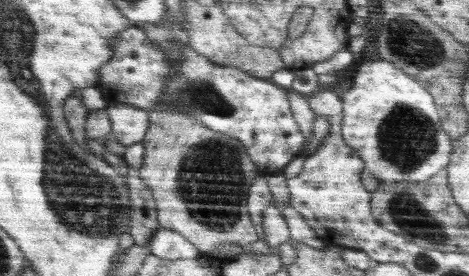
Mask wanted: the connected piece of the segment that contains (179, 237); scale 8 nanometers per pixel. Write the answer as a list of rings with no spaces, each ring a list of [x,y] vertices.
[[[161,227],[150,240],[152,254],[162,259],[202,258],[202,251],[187,237],[172,229]]]

